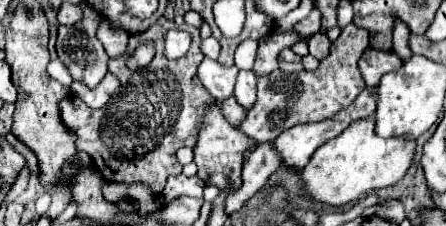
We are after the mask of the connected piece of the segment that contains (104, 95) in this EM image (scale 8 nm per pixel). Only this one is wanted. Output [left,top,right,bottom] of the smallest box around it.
[70,73,118,109]

